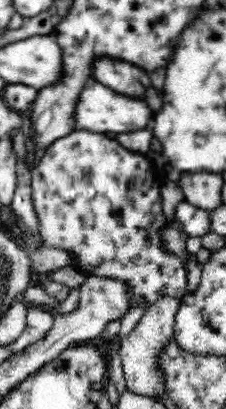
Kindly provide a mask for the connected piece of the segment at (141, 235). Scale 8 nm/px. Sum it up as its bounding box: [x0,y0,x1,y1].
[31,129,187,310]

